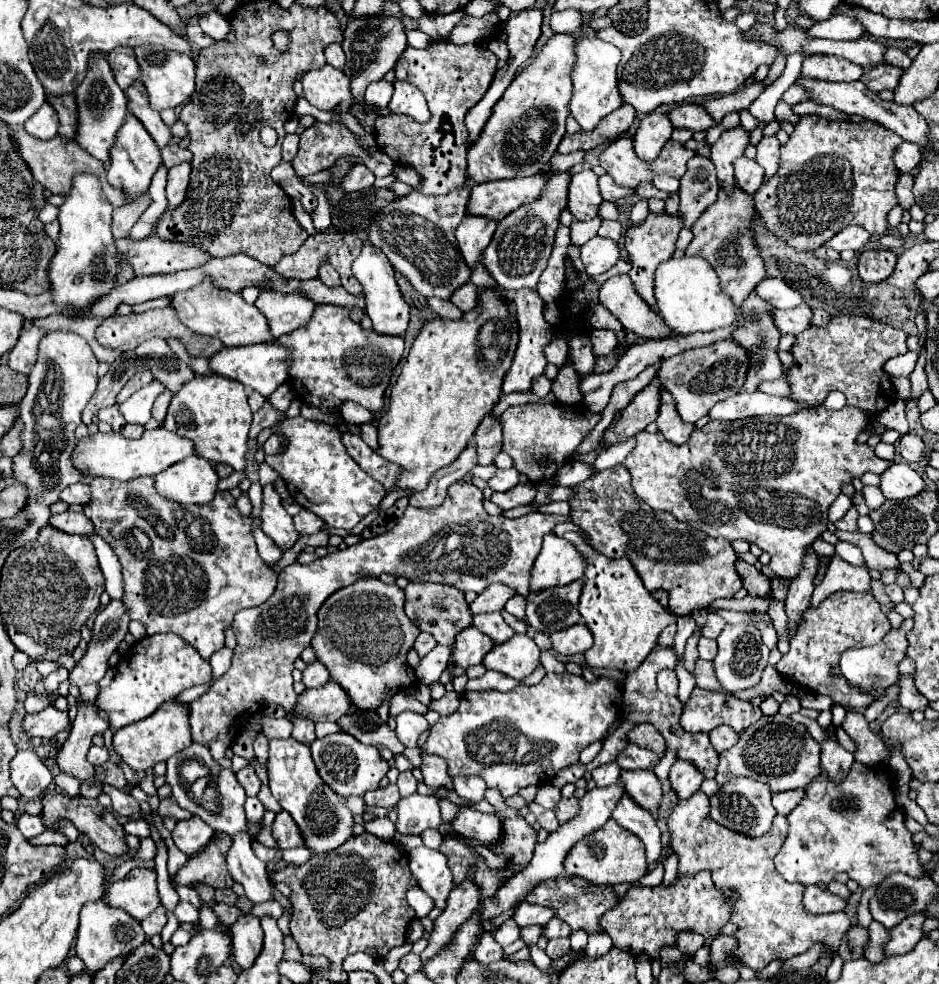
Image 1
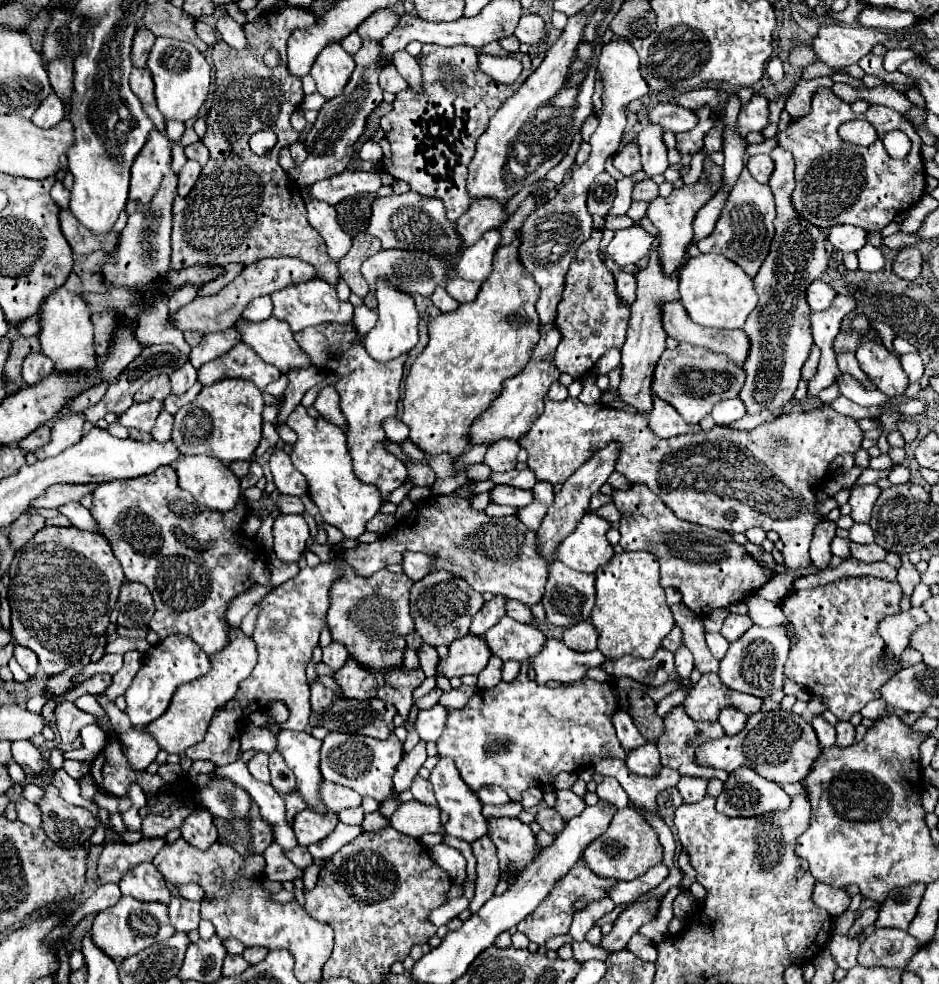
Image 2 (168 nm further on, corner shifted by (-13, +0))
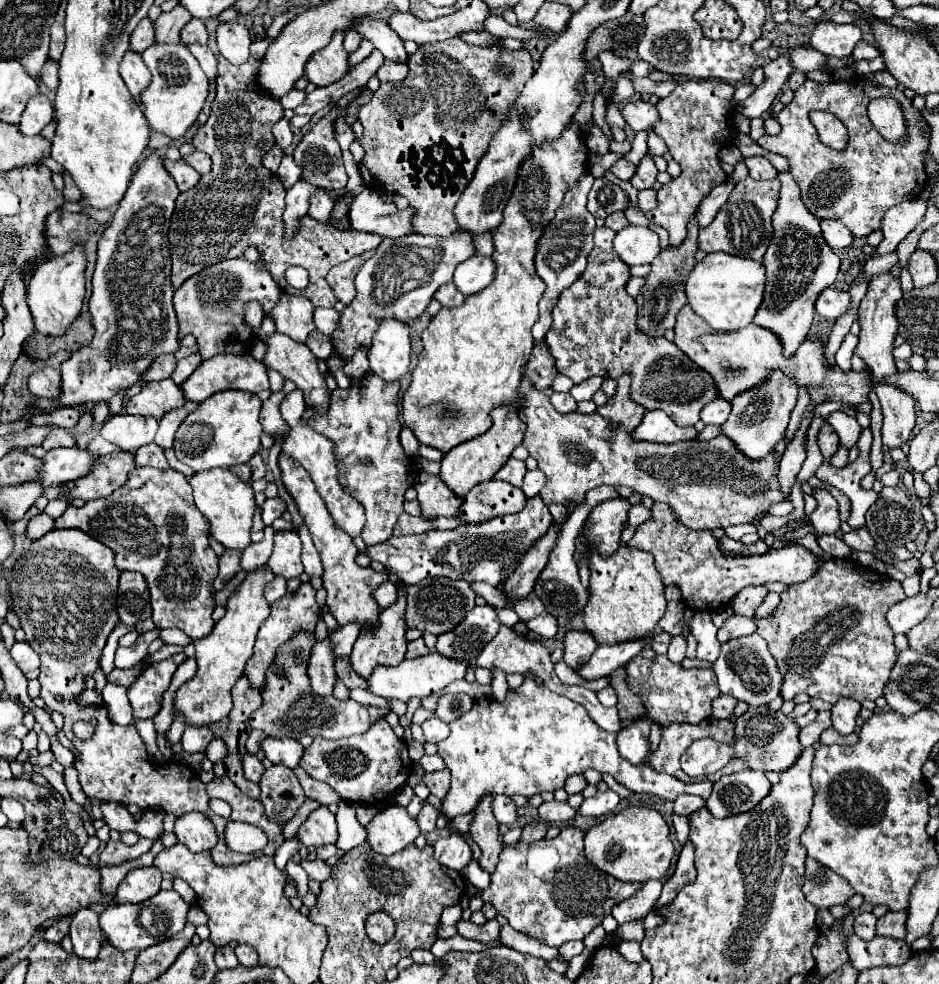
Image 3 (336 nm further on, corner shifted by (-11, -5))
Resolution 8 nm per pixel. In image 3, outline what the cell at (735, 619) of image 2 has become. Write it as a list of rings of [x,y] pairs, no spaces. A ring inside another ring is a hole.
[[[731,615],[723,627],[717,631],[717,639],[719,643],[725,643],[729,639],[735,639],[735,637],[743,637],[743,635],[751,635],[755,633],[757,625],[753,619],[749,617],[741,617],[741,615]]]

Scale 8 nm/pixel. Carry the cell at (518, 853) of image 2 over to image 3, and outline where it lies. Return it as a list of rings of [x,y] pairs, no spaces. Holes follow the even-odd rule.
[[[565,827],[561,829],[559,837],[547,841],[537,841],[533,845],[505,845],[497,863],[497,869],[491,875],[491,885],[481,893],[483,901],[491,903],[497,913],[501,913],[509,925],[533,939],[539,939],[545,945],[561,947],[567,941],[573,939],[585,939],[601,921],[605,915],[611,913],[611,909],[623,901],[629,899],[633,893],[637,893],[643,883],[623,883],[605,871],[599,871],[591,861],[587,861],[583,853],[583,831],[577,831],[577,827]]]

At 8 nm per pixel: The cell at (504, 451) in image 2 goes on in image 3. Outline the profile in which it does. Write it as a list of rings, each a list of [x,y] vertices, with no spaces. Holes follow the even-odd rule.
[[[509,459],[497,473],[495,473],[495,479],[501,479],[501,481],[507,481],[515,487],[521,487],[521,481],[525,477],[527,469],[525,469],[525,461],[517,461],[517,459]]]

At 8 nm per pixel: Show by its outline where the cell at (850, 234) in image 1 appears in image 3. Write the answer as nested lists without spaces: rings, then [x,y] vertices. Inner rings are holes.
[[[823,219],[821,221],[821,231],[823,231],[823,237],[825,241],[829,243],[831,249],[845,249],[853,243],[853,235],[851,231],[841,223],[841,221],[835,221],[835,219]]]

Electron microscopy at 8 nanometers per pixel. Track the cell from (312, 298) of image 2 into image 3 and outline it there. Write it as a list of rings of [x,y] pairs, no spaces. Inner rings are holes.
[[[283,295],[279,305],[269,313],[277,325],[277,331],[289,335],[293,341],[301,343],[315,329],[313,305],[305,297]]]

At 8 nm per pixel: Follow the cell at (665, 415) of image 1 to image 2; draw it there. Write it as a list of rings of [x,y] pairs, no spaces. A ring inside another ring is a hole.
[[[655,396],[653,400],[653,410],[649,414],[649,426],[651,430],[661,436],[661,438],[673,438],[679,434],[687,434],[687,432],[699,432],[699,424],[687,424],[679,412],[675,412],[675,408],[671,408],[671,404],[667,404],[665,400],[659,400]]]

